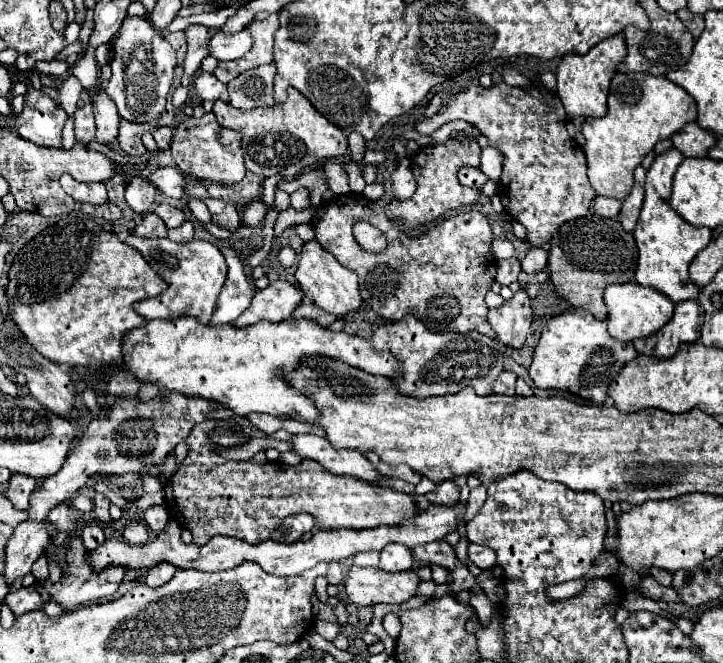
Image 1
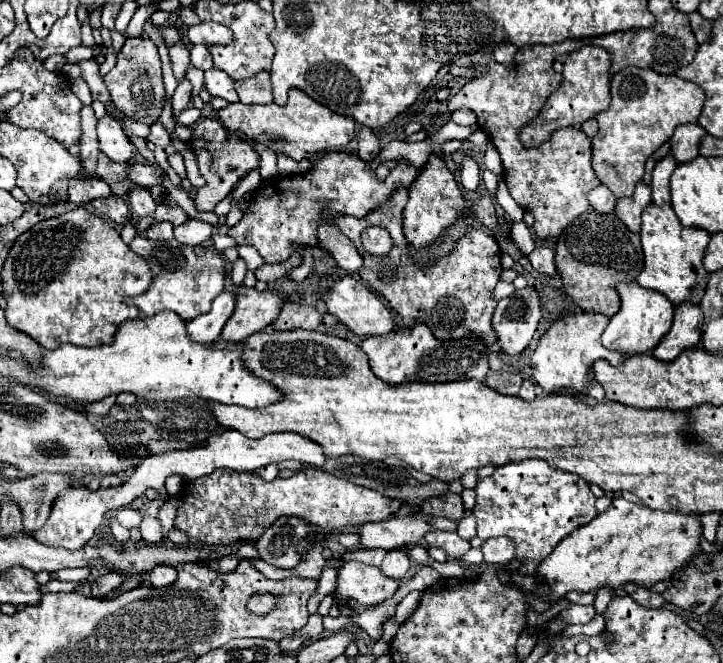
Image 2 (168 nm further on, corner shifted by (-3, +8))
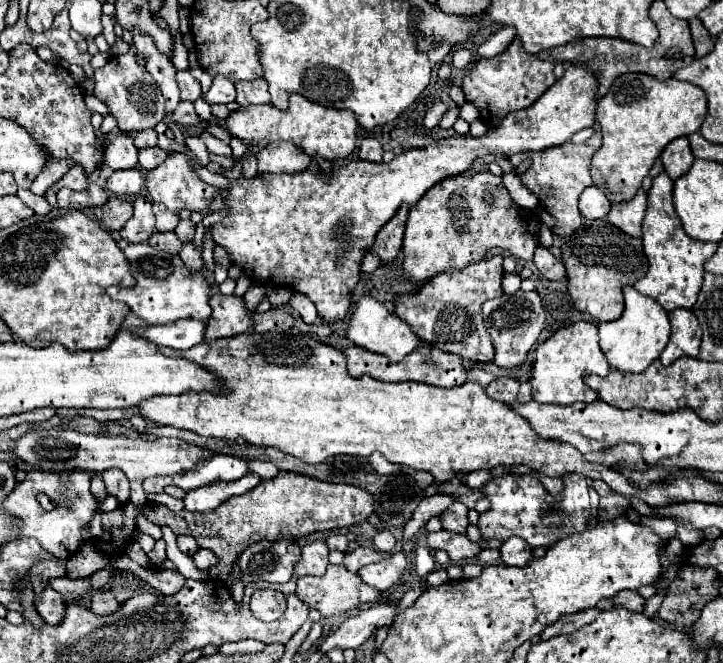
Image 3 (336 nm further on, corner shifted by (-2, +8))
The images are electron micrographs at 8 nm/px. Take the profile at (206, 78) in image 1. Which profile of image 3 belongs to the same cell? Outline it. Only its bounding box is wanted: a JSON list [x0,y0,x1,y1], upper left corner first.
[204,77,236,105]

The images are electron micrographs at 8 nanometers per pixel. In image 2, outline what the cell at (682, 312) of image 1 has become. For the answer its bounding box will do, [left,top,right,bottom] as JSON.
[653,301,703,361]

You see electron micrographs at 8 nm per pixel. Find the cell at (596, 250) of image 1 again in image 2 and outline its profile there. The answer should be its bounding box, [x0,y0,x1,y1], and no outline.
[555,209,643,317]

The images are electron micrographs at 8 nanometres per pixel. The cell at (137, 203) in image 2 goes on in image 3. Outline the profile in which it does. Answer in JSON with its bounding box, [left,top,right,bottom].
[120,197,154,243]

